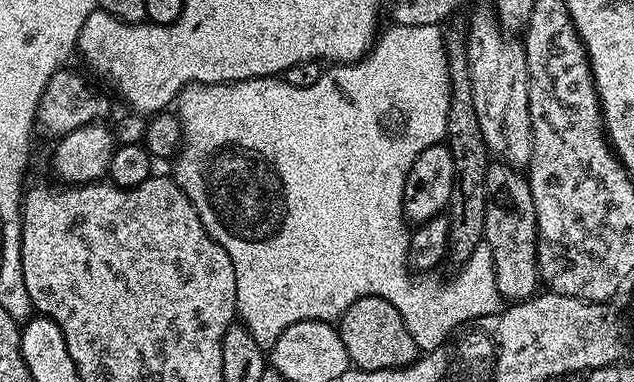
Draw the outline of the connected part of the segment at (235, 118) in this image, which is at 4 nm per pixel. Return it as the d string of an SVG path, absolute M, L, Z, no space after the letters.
M390 24L390 29L380 34L374 40L372 49L365 54L359 61L350 61L348 63L337 63L332 67L326 68L321 74L319 83L315 83L315 87L291 87L284 79L277 77L256 77L255 79L247 79L246 81L232 81L231 83L215 83L214 85L187 85L181 90L176 102L175 112L181 118L181 143L182 146L175 158L177 166L171 170L171 176L182 191L187 195L187 199L191 199L191 203L195 207L195 211L199 215L199 219L203 223L203 227L211 235L211 239L215 239L219 243L219 247L223 247L223 251L227 251L227 255L231 255L231 263L235 267L235 287L237 288L237 317L240 324L245 325L251 335L255 335L255 343L259 343L262 349L269 351L279 335L291 327L293 323L300 323L303 320L321 320L328 322L336 322L347 311L347 307L351 307L351 303L355 303L364 297L382 297L393 304L396 316L399 318L400 324L407 327L407 331L411 331L411 339L415 339L418 350L428 351L437 349L440 345L446 344L450 340L449 332L452 329L460 330L466 323L476 322L478 317L486 317L492 313L496 313L502 308L503 298L501 292L497 289L495 283L495 267L493 266L493 256L491 255L491 247L482 243L479 247L475 247L475 251L460 266L461 269L454 277L449 277L444 281L438 274L433 271L414 271L409 264L409 235L410 226L407 224L405 215L405 196L403 195L403 187L407 175L411 171L411 167L415 163L415 159L423 150L432 145L439 145L445 141L445 128L447 127L447 107L449 106L449 68L447 67L447 51L445 50L445 38L441 25L424 25L423 27L411 27L410 25Z

